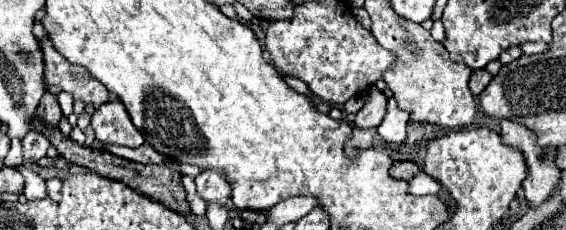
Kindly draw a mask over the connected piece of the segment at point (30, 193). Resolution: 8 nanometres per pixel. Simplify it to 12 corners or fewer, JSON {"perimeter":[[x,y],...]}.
{"perimeter":[[17,167],[25,177],[27,199],[47,197],[45,179],[27,167]]}

